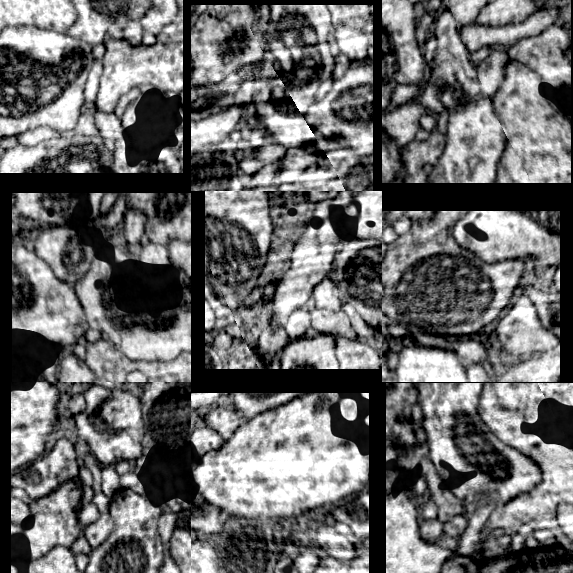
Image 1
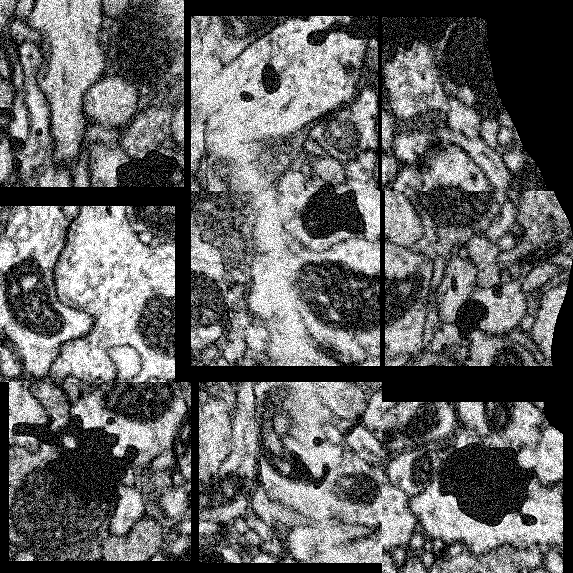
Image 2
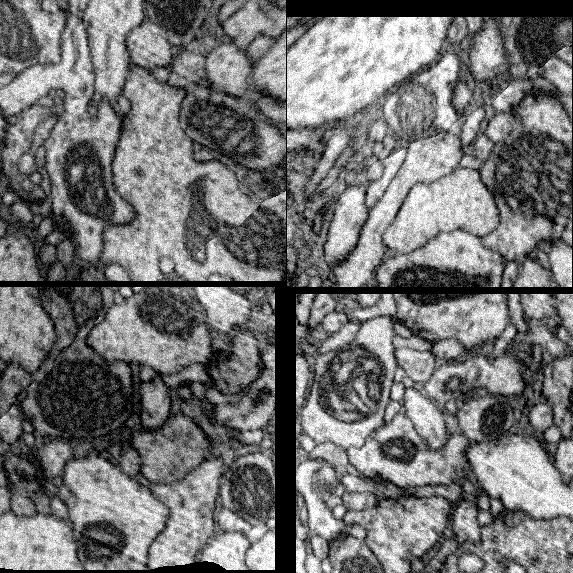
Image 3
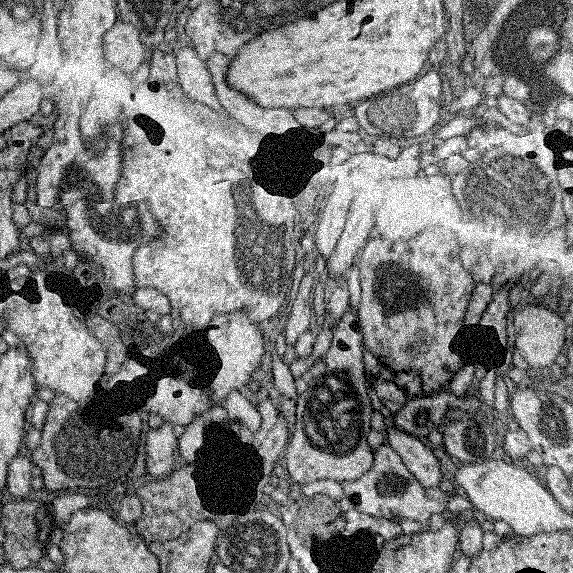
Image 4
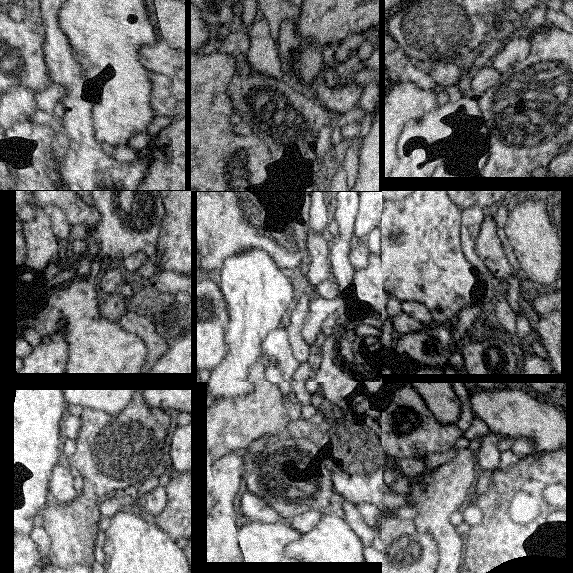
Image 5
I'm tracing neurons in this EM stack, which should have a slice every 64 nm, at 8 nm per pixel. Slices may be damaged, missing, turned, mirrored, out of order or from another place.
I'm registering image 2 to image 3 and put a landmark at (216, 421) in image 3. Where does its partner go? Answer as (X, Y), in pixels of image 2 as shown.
(182, 509)

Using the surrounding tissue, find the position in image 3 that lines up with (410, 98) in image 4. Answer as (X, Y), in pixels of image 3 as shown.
(433, 86)

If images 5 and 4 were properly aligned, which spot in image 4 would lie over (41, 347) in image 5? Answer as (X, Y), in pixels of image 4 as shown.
(13, 340)

